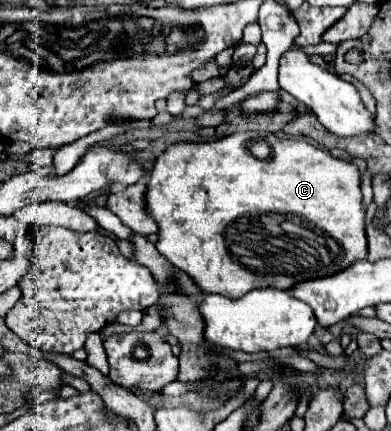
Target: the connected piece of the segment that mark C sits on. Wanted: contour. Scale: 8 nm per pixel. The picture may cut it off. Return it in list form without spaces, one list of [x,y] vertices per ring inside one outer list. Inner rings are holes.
[[[245,131],[245,133],[233,133],[229,137],[223,137],[219,141],[211,143],[175,143],[167,147],[163,155],[157,157],[151,175],[149,175],[149,185],[147,185],[147,211],[149,215],[157,221],[159,225],[159,241],[157,241],[157,251],[167,257],[179,271],[189,275],[189,279],[201,289],[201,293],[215,293],[223,295],[229,299],[241,299],[247,291],[257,289],[257,287],[277,287],[283,291],[293,289],[301,281],[309,279],[319,279],[319,277],[329,277],[339,271],[345,271],[351,267],[355,261],[367,257],[367,235],[365,235],[365,205],[363,205],[363,195],[361,195],[361,173],[357,165],[333,157],[329,151],[323,151],[307,141],[295,141],[295,139],[279,139],[273,133],[261,135],[259,131]],[[263,137],[269,147],[271,147],[271,157],[261,161],[251,155],[249,151],[249,141]]]

